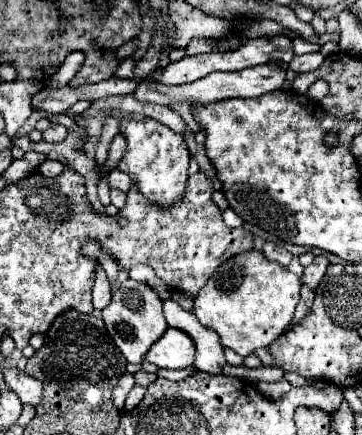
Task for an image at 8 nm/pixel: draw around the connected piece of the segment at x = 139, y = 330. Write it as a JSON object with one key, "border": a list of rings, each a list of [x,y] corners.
{"border":[[[132,278],[124,280],[118,286],[118,290],[112,292],[110,304],[102,310],[102,320],[114,344],[120,348],[124,358],[132,364],[140,364],[146,352],[150,350],[150,346],[164,334],[164,330],[168,330],[162,314],[162,300],[158,298],[158,294],[148,284],[136,282]]]}

